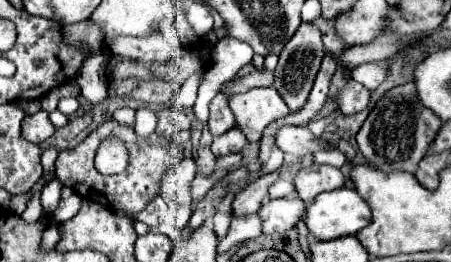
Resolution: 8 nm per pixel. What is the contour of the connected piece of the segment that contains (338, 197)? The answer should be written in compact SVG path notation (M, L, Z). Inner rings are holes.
M342 187L320 193L320 197L308 205L304 221L318 241L332 241L336 237L356 235L370 225L372 209L354 189Z

